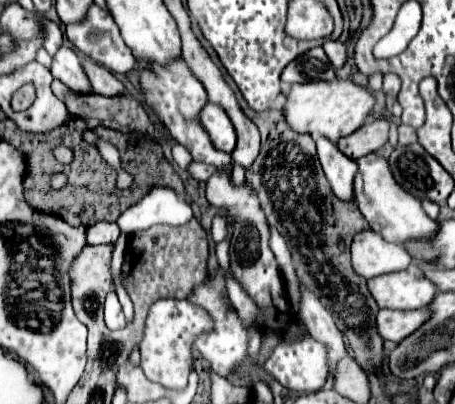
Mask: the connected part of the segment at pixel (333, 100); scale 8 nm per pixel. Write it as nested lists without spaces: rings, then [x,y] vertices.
[[[334,78],[334,80],[316,80],[306,84],[294,84],[288,92],[286,102],[286,120],[296,132],[322,134],[332,142],[338,142],[344,136],[350,136],[366,122],[366,116],[376,106],[376,92],[366,84],[360,84],[352,78]]]

